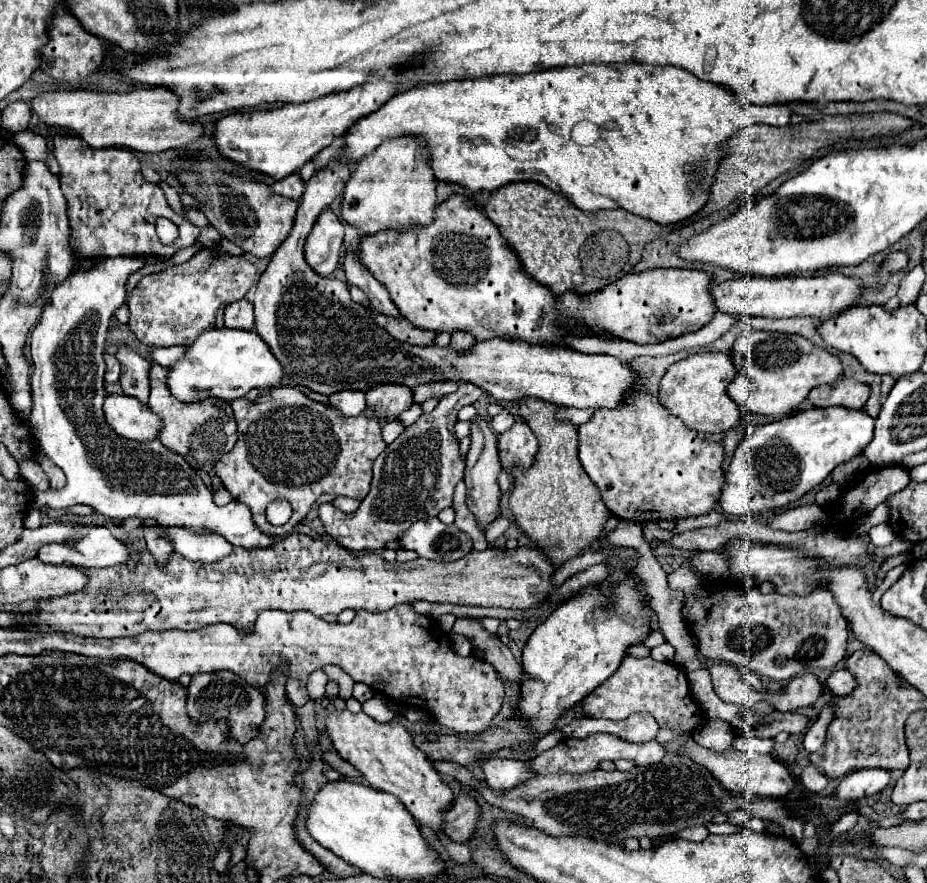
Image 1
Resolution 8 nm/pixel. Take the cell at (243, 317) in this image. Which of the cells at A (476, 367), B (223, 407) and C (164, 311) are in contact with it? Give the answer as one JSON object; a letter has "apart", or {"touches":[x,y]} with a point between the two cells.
{"A":{"touches":[253,314]},"B":"apart","C":{"touches":[235,301]}}

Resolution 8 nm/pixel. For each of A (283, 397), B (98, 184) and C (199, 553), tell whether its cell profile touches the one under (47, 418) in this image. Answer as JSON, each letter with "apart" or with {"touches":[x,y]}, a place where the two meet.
{"A":{"touches":[252,520]},"B":{"touches":[122,256]},"C":{"touches":[203,529]}}

